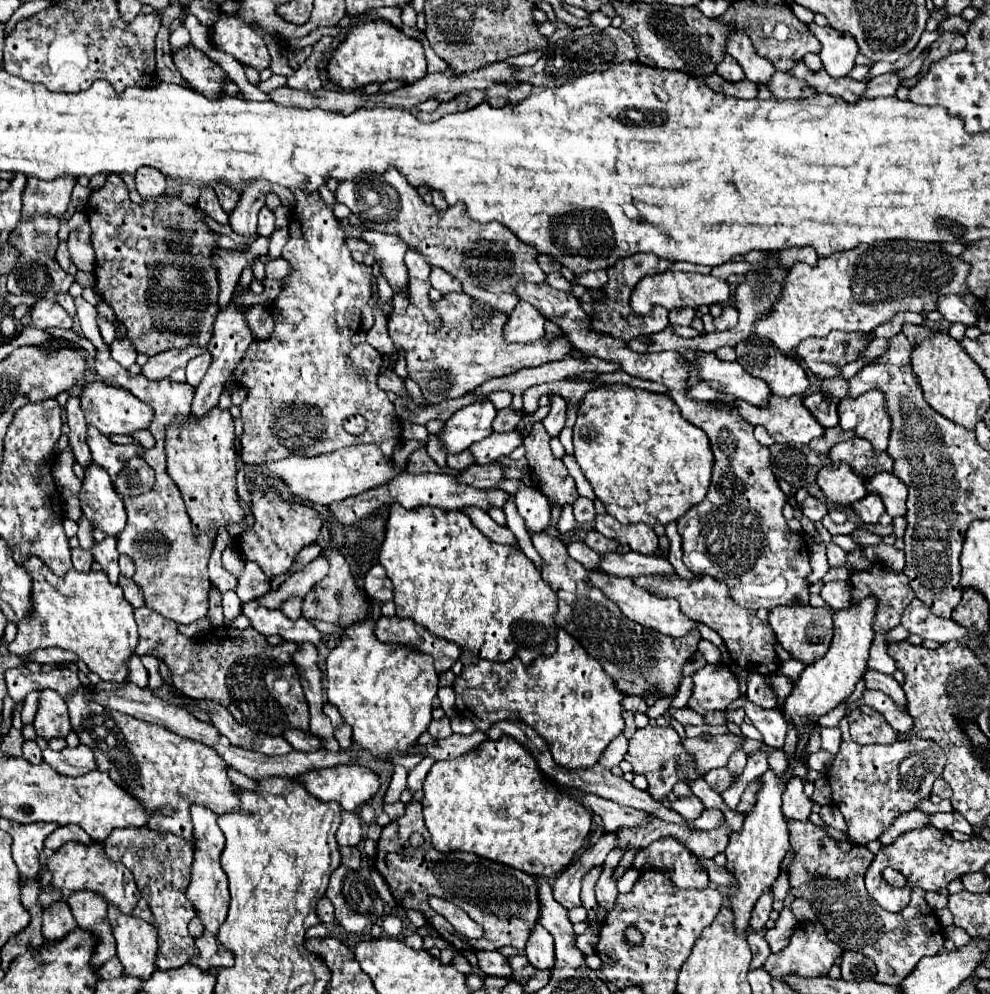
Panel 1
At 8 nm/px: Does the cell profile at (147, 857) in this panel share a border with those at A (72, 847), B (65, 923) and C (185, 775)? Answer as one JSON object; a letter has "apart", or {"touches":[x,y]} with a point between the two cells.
{"A":{"touches":[122,864]},"B":"apart","C":{"touches":[169,832]}}

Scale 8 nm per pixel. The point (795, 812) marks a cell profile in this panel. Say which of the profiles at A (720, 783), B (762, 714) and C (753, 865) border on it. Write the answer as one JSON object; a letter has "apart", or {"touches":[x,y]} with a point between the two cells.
{"A":"apart","B":"apart","C":{"touches":[781,799]}}

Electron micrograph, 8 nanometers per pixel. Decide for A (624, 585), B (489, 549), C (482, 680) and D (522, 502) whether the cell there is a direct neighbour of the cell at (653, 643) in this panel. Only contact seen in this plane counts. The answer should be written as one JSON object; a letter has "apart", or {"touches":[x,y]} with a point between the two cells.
{"A":{"touches":[671,636]},"B":{"touches":[556,596]},"C":{"touches":[593,657]},"D":{"touches":[536,531]}}

